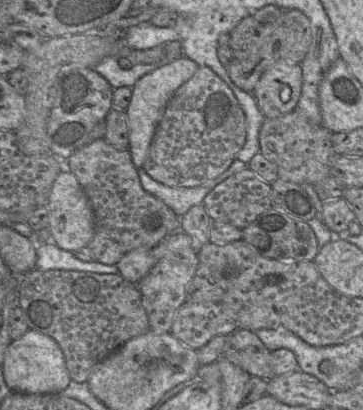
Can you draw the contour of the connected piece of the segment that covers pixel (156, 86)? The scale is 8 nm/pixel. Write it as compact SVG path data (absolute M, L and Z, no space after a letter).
M182 56L181 58L157 67L144 75L132 87L131 102L126 109L129 124L129 152L133 164L141 169L144 166L153 137L161 120L164 109L172 95L186 83L198 70L198 64Z

